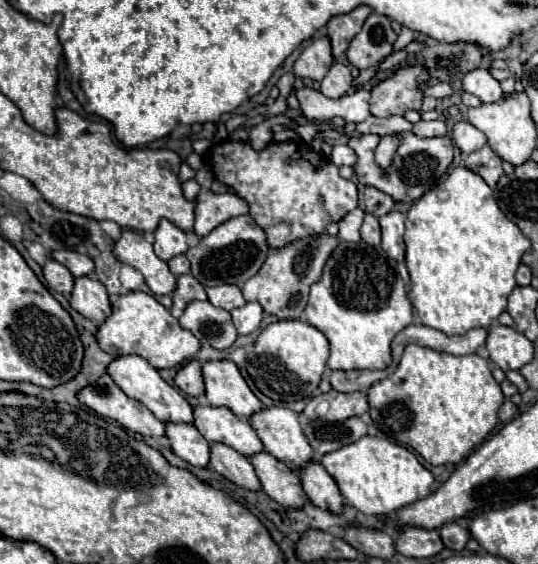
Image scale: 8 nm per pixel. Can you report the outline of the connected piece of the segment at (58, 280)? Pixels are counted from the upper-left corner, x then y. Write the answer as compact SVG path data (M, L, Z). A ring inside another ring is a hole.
M52 258L44 264L44 278L46 278L48 286L54 288L60 294L70 294L72 288L74 288L72 272L66 266L62 266L60 262L52 260Z

